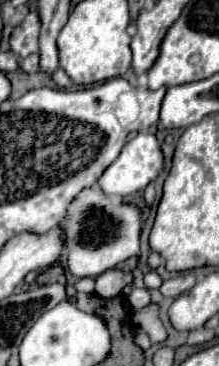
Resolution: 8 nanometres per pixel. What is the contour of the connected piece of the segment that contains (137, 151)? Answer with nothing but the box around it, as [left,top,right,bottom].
[98,133,162,195]

